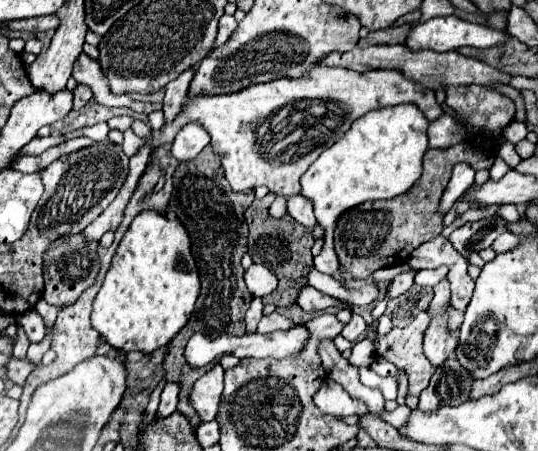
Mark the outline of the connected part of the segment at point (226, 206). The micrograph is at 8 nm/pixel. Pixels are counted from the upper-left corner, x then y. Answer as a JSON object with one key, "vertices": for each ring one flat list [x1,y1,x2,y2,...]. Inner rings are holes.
{"vertices":[[203,150,195,160,189,160,187,164,179,162,175,176,173,176,173,194,171,194,171,204,169,210,175,212,175,216,185,224,191,236,191,250,199,268,199,278,201,278,201,294,195,304,195,312,191,320,179,330,179,334,171,340,165,352,165,370,167,370,167,380,169,382,179,382,181,380,181,400,177,410,185,414,191,424,195,426,199,416,195,408,191,406,191,388,205,368,191,368,185,360,185,344,191,338,191,334,203,334,203,336,221,336,221,334,233,334,233,336,243,336,245,334,245,312,253,300,249,294,245,280,243,280,243,266,241,266,241,256,247,252,247,236,249,228,245,222,245,210,251,206,255,198,253,190,247,192,233,192,225,180,221,160,213,150]]}

